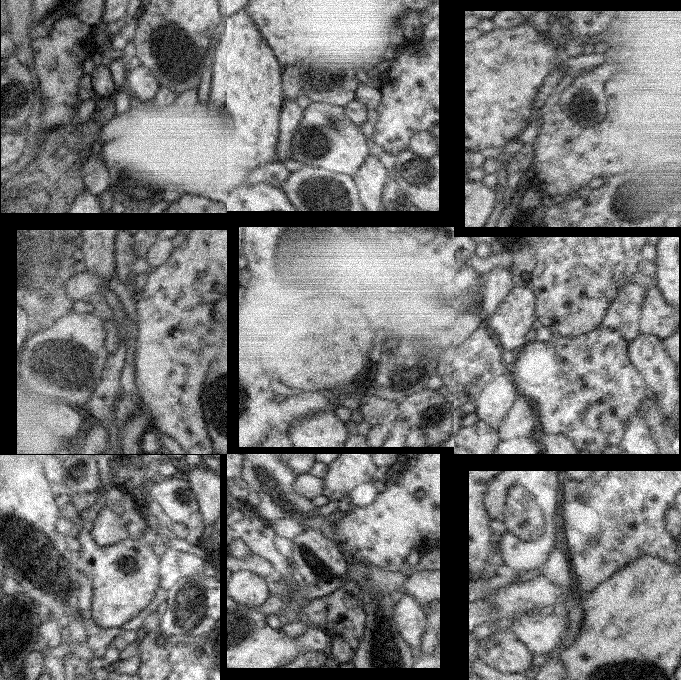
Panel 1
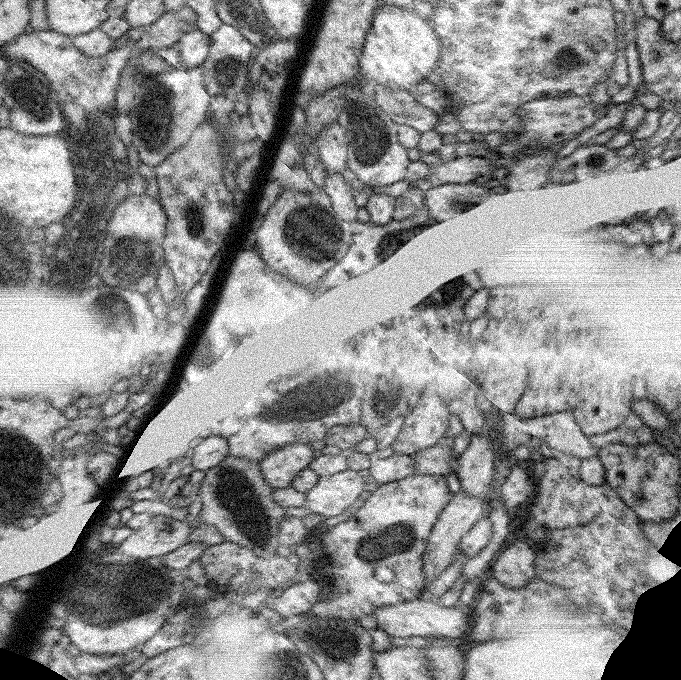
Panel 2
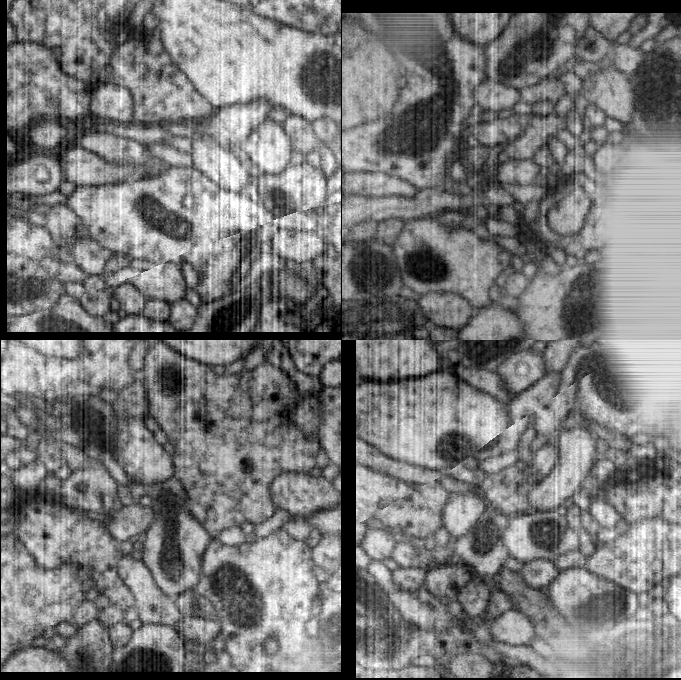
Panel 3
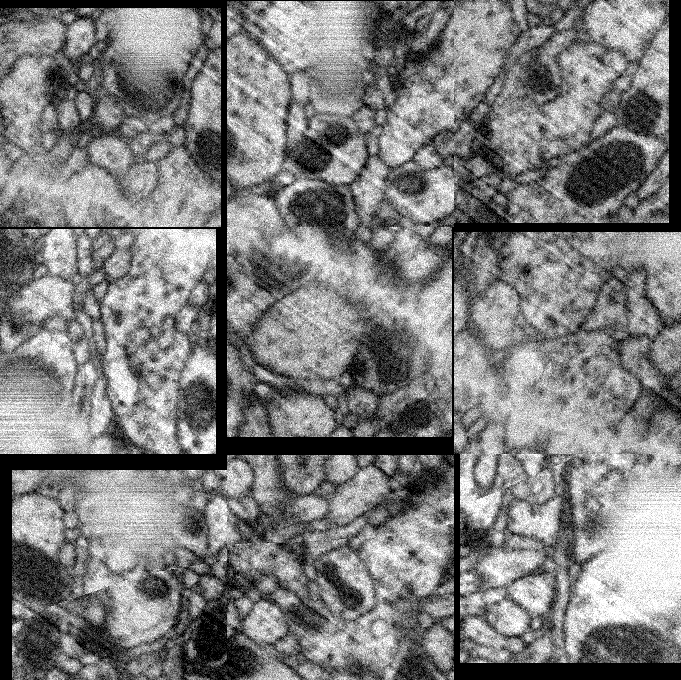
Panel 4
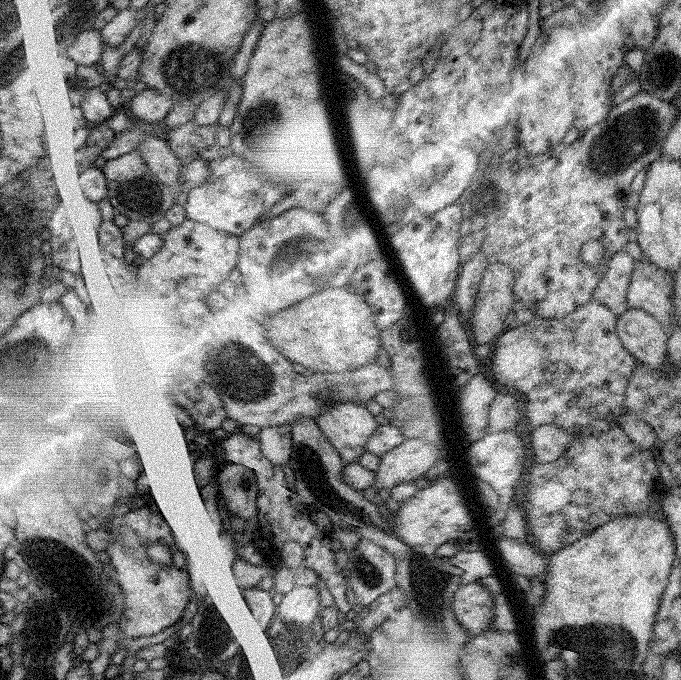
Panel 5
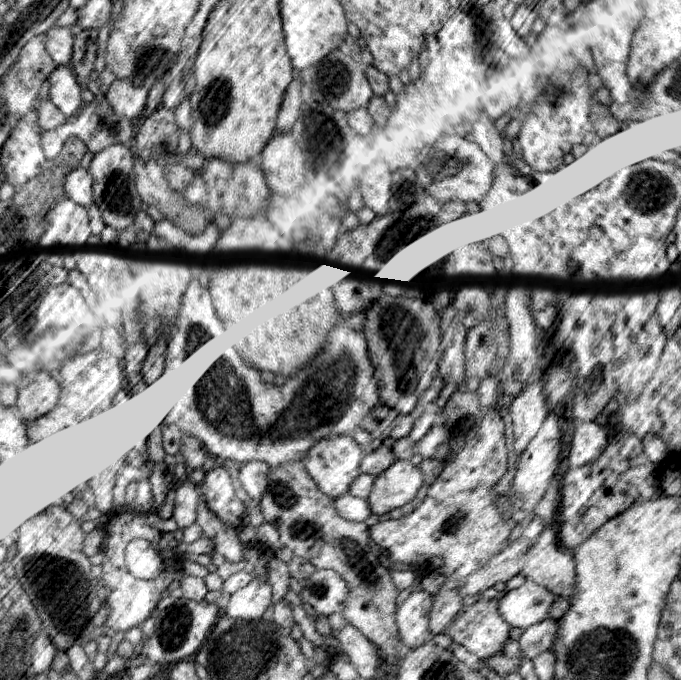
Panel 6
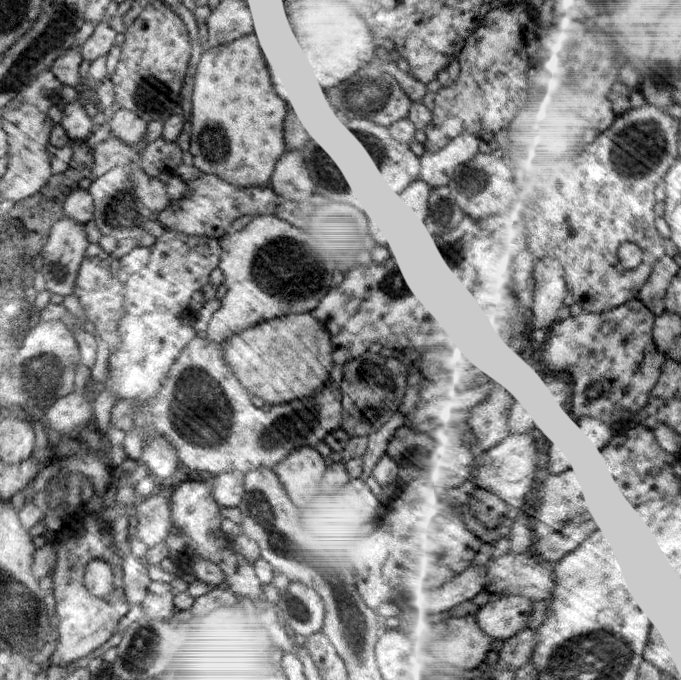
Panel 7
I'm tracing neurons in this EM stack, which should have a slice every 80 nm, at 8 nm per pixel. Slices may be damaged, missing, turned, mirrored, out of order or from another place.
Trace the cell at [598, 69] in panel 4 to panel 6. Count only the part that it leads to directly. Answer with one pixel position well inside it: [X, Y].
[562, 116]

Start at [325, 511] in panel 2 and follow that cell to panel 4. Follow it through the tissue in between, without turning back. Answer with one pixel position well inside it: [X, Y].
[358, 497]

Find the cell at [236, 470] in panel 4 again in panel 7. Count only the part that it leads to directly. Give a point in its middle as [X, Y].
[229, 489]

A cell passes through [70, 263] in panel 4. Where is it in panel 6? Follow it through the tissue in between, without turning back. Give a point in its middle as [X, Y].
[67, 232]

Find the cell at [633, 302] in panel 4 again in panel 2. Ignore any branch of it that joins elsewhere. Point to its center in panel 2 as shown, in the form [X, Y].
[645, 480]

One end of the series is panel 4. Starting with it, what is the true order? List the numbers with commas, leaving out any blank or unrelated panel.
4, 1, 5, 7, 6, 3, 2

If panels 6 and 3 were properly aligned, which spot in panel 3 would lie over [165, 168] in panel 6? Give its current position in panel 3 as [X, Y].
[532, 484]

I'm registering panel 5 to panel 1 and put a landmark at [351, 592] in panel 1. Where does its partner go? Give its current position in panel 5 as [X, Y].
[400, 593]

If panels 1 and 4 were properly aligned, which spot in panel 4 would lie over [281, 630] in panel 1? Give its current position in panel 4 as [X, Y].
[299, 666]

